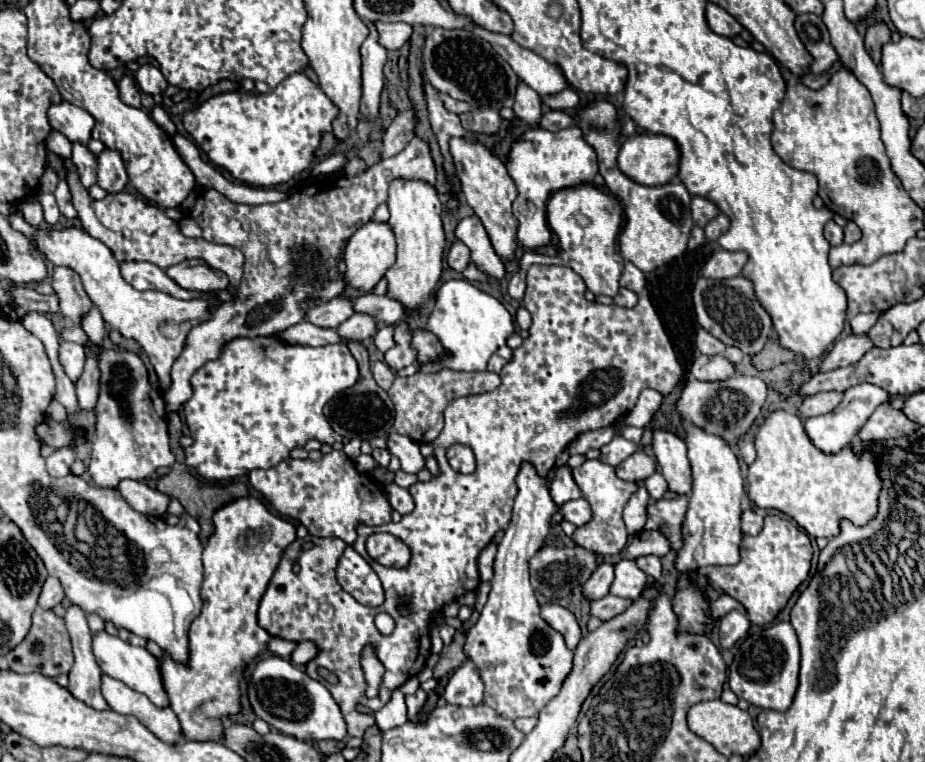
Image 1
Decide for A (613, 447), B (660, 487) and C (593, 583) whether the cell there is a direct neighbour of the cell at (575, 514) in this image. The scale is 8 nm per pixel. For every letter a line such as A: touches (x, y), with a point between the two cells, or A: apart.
A: apart
B: apart
C: apart

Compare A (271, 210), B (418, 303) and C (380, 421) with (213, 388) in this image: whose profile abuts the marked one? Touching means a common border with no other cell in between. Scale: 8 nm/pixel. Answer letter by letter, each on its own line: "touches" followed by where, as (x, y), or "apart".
A: touches (217, 357)
B: apart
C: touches (341, 391)

